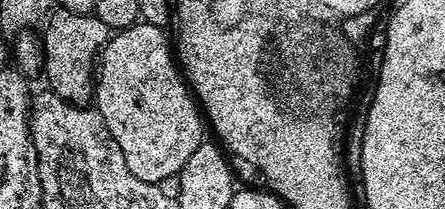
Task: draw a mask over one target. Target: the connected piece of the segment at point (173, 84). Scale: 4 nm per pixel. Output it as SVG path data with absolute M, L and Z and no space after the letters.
M137 22L109 35L98 57L98 75L94 80L94 107L102 114L114 142L118 142L126 166L130 166L130 171L142 178L142 182L159 185L162 178L179 176L182 166L186 166L186 158L206 140L201 109L178 67L170 36L168 38L166 33L158 25Z

